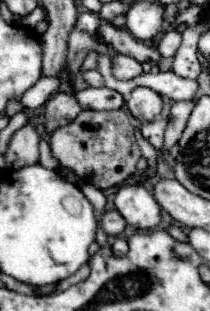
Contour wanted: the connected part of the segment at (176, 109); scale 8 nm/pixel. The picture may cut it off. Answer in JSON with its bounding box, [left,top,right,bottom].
[162,102,194,150]

